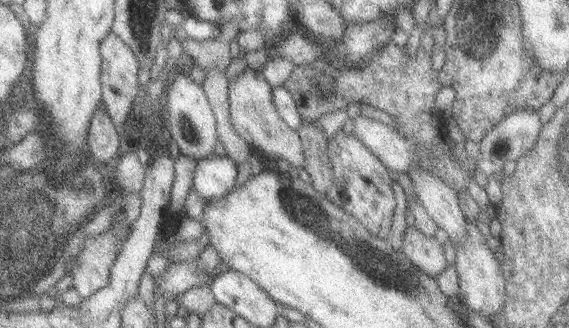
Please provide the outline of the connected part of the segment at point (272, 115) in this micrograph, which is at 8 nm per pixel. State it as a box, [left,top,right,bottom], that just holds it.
[228,67,304,168]

